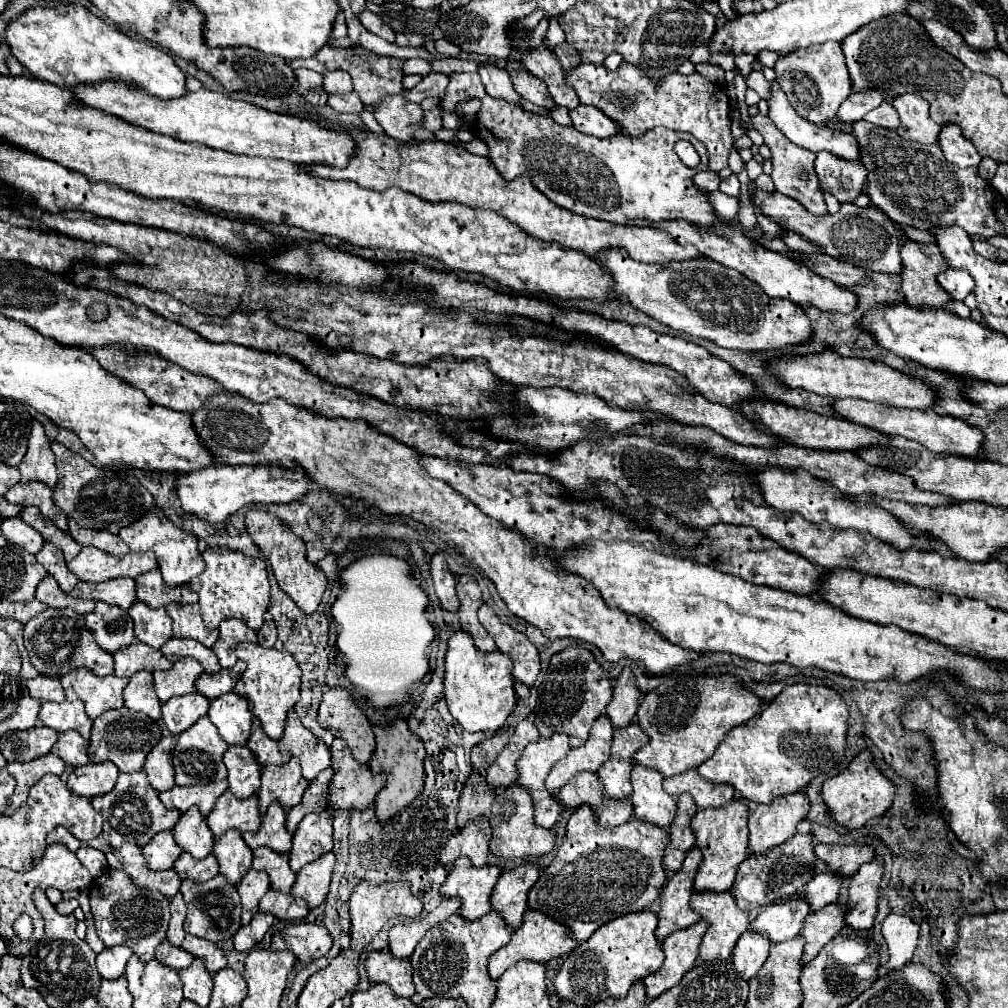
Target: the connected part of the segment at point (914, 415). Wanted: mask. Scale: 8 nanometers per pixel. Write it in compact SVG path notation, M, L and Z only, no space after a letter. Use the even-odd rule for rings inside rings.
M834 399L832 405L848 421L876 429L884 435L902 435L906 439L922 443L934 453L950 453L976 459L978 449L982 449L982 429L974 429L972 425L966 425L966 421L958 421L958 417L938 415L934 409L898 409L862 399Z

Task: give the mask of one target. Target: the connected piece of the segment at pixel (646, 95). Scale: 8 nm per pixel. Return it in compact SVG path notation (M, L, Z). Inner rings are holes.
M622 61L616 71L606 69L602 63L580 63L572 69L566 69L564 75L566 83L578 93L580 103L604 111L610 119L622 125L624 133L644 135L656 125L674 131L688 131L706 145L710 155L710 171L720 171L728 165L728 153L732 149L730 99L716 83L708 81L700 73L672 73L662 81L662 85L658 85L650 77L646 77L638 67Z

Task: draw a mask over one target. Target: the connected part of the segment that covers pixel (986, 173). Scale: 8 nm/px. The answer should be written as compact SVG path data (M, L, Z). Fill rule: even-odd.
M986 157L980 162L978 166L978 173L983 179L988 179L988 181L990 181L994 177L997 168L998 163L993 159Z

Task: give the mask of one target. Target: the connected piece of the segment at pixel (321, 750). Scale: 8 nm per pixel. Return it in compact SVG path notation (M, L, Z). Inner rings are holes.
M290 709L288 713L284 735L278 741L278 747L282 749L282 753L290 753L300 761L302 777L306 781L314 781L314 777L330 765L328 747L320 739L316 739L308 729L302 727L294 709Z

